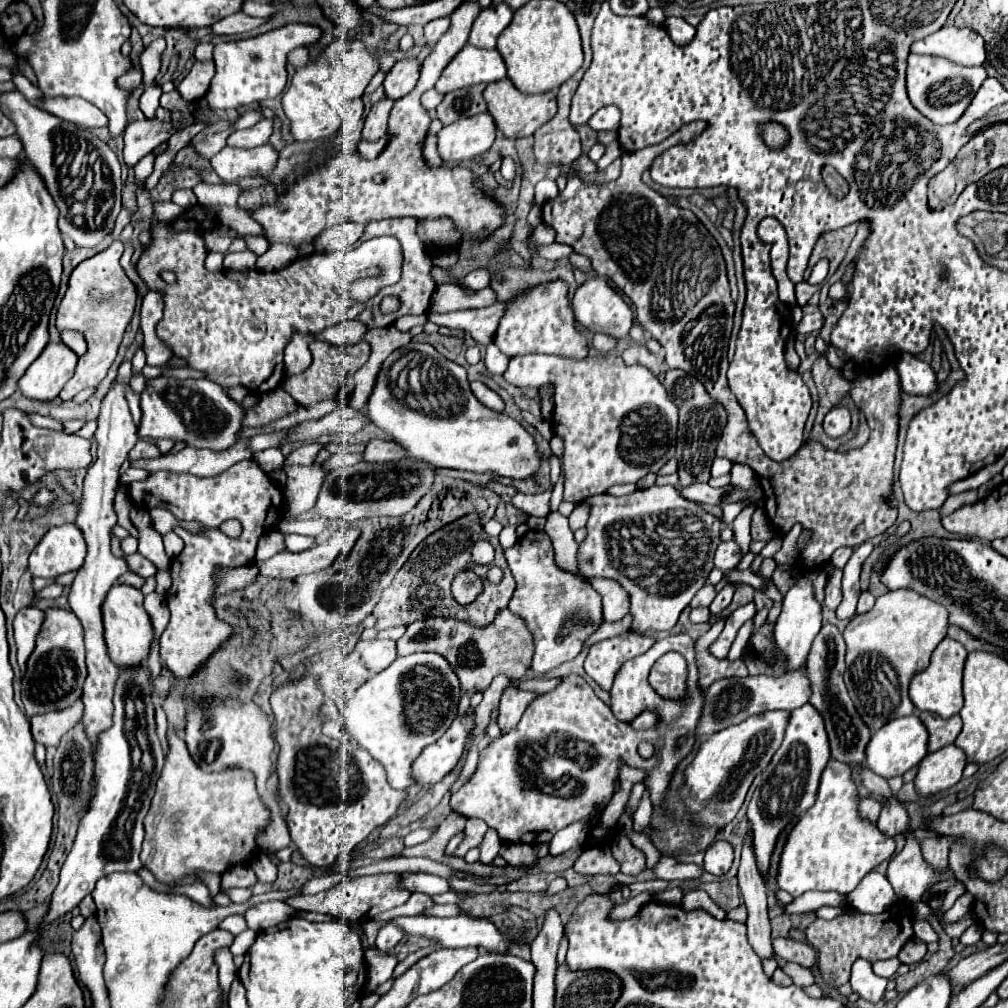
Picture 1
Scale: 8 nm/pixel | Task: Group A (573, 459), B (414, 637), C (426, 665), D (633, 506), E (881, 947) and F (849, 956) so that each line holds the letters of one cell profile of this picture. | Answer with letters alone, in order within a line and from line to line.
A
B
C
D
E F

